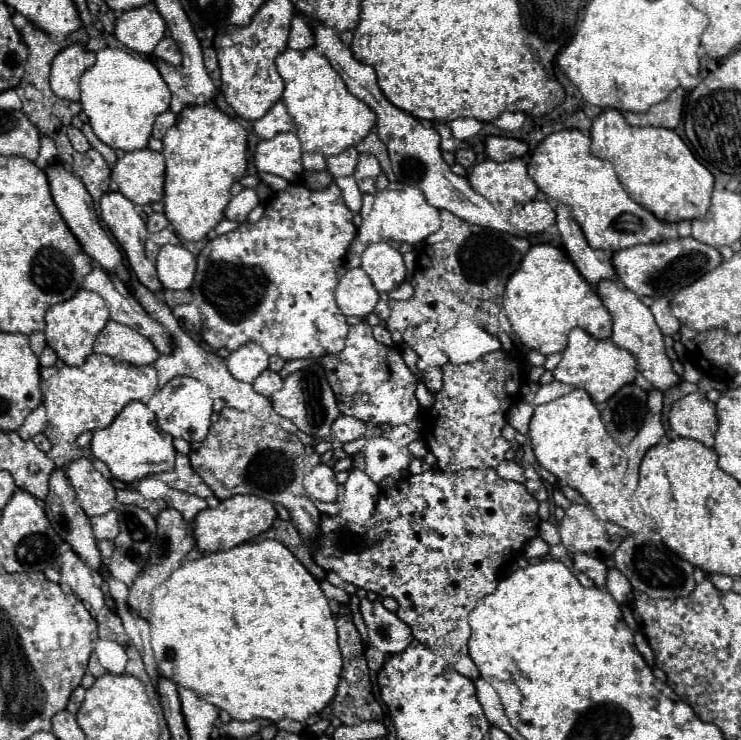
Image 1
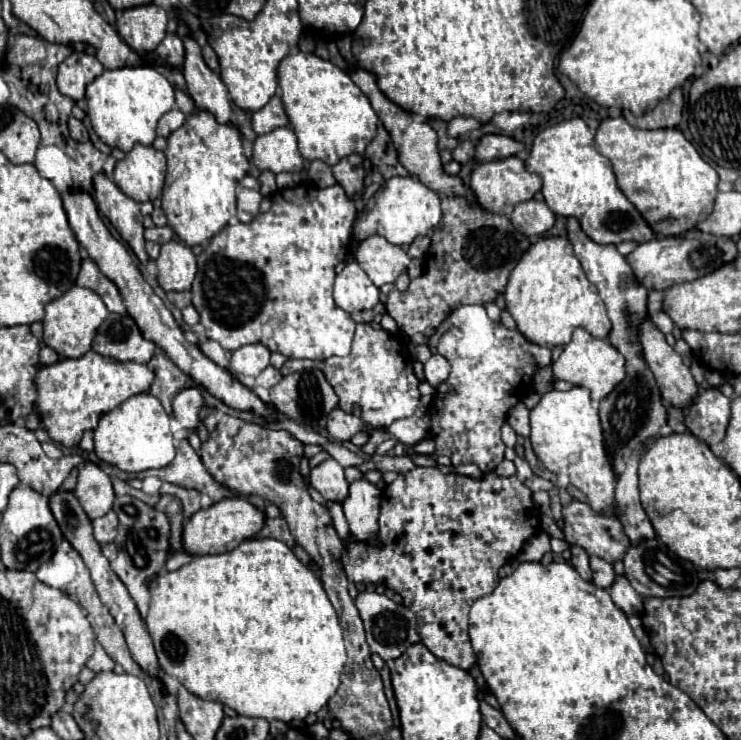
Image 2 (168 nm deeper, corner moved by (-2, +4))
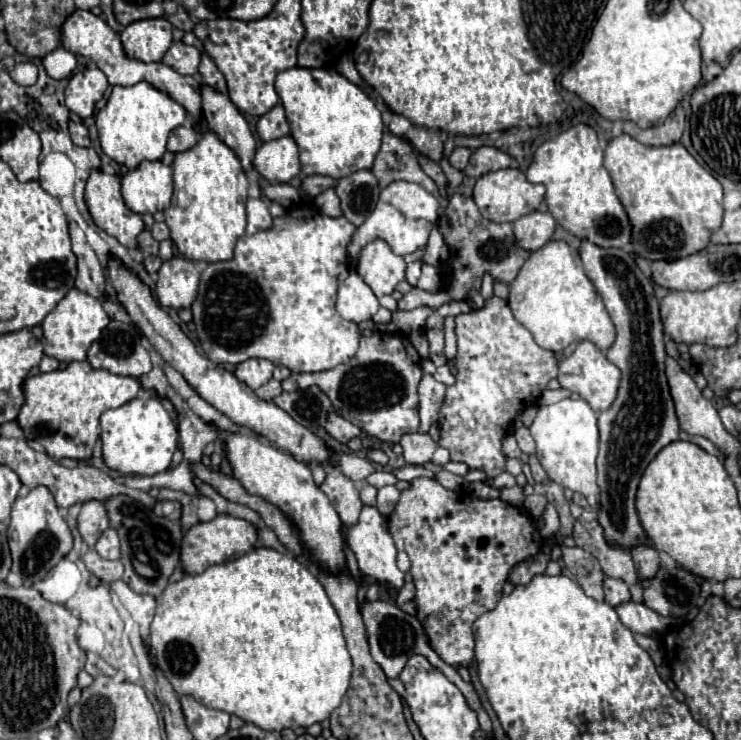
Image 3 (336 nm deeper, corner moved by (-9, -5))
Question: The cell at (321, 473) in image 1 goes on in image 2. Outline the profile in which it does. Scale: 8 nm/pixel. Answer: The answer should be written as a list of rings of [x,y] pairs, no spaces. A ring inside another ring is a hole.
[[[327,458],[317,468],[313,468],[309,482],[327,502],[341,504],[349,494],[349,482],[343,476],[343,466],[333,458]]]

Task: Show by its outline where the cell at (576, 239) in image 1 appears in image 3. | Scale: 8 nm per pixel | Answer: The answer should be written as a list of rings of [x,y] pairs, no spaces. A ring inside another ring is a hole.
[[[582,241],[580,257],[584,271],[604,299],[604,305],[616,325],[616,341],[606,351],[608,361],[620,367],[622,381],[616,401],[598,415],[600,453],[598,485],[600,509],[598,521],[612,545],[630,549],[636,543],[648,541],[636,513],[636,491],[644,469],[656,453],[678,439],[678,419],[664,375],[664,327],[660,321],[654,283],[638,269],[632,255],[624,249],[602,249],[590,241]]]

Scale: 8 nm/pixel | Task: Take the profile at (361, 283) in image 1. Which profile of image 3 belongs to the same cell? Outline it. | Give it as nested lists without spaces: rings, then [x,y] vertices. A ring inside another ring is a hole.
[[[352,271],[348,279],[344,279],[338,285],[336,309],[344,319],[354,321],[354,323],[368,321],[378,311],[378,307],[380,305],[378,305],[376,295],[356,271]]]

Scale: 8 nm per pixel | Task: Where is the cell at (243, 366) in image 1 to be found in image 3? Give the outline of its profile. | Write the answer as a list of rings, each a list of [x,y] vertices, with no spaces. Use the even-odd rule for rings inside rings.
[[[248,359],[244,363],[240,363],[234,371],[234,375],[244,381],[250,389],[258,389],[260,385],[268,383],[272,379],[272,371],[274,371],[274,363],[268,359]]]

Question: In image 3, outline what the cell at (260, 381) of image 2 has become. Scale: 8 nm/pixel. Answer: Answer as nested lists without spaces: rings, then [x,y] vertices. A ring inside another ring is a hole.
[[[270,379],[266,385],[262,385],[260,389],[256,389],[256,395],[260,397],[260,399],[266,399],[266,401],[272,401],[274,397],[278,397],[282,393],[282,385],[280,385],[280,381],[276,381],[276,379]]]

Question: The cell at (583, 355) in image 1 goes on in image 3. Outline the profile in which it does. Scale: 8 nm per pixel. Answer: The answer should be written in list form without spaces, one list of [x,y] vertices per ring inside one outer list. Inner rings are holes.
[[[580,341],[578,347],[574,349],[574,353],[570,357],[566,357],[560,367],[558,367],[558,381],[560,387],[570,389],[572,393],[578,393],[582,399],[586,399],[590,403],[590,407],[594,411],[606,411],[618,393],[618,385],[620,385],[620,369],[616,365],[612,365],[604,351],[600,351],[592,341]]]

